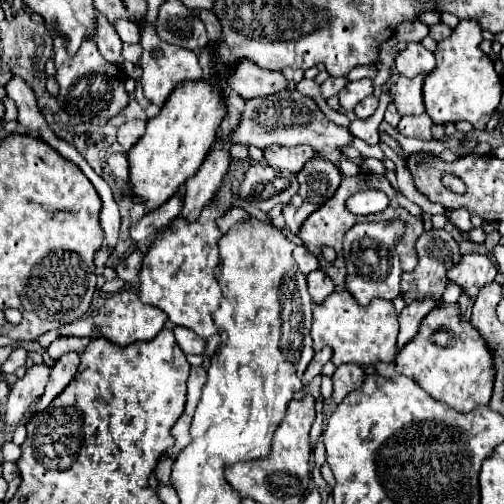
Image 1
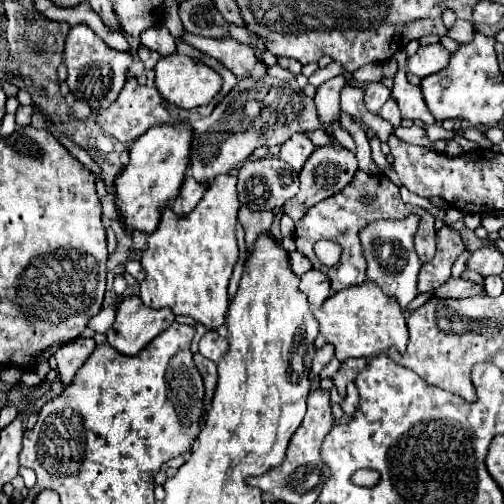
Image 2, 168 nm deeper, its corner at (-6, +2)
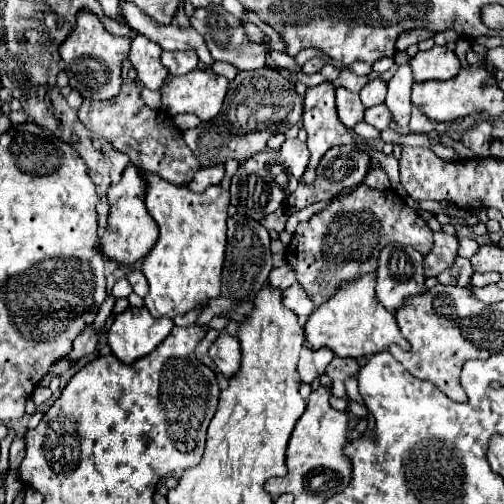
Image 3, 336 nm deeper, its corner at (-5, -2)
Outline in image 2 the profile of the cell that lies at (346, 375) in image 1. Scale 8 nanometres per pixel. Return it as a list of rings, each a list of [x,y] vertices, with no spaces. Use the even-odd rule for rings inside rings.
[[[346,359],[346,361],[342,361],[338,373],[334,375],[334,385],[336,385],[336,389],[342,397],[346,395],[346,385],[350,381],[354,381],[356,375],[360,373],[360,369],[364,369],[364,367],[366,367],[366,359]]]

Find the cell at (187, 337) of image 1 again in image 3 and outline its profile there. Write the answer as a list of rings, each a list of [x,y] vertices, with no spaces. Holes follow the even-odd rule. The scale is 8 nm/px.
[[[219,335],[209,349],[209,357],[219,367],[223,377],[229,379],[239,369],[239,361],[241,361],[241,349],[237,337]]]

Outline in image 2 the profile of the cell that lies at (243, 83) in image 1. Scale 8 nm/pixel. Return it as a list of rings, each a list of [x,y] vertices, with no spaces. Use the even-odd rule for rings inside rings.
[[[184,31],[180,41],[196,47],[204,55],[214,57],[226,69],[230,69],[238,79],[244,79],[244,77],[262,79],[266,75],[266,65],[256,59],[254,49],[244,43],[238,43],[236,39],[228,37],[228,39],[216,41],[216,39],[206,39],[206,37],[192,37],[192,33]]]

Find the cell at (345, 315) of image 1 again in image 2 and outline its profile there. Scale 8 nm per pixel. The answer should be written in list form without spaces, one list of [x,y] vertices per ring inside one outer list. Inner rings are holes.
[[[364,281],[362,285],[334,293],[332,297],[328,297],[328,301],[324,301],[320,309],[314,311],[314,317],[320,323],[320,333],[314,341],[316,349],[320,349],[324,343],[332,343],[336,347],[338,361],[350,357],[370,359],[378,353],[388,351],[390,347],[398,347],[398,351],[404,353],[408,343],[404,311],[394,297],[384,295],[382,289],[372,281]]]

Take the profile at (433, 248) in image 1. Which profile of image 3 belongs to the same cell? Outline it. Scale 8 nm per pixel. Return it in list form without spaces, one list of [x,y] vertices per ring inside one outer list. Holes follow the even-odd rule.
[[[443,231],[435,233],[435,245],[423,261],[425,279],[437,277],[441,271],[449,269],[457,257],[457,249],[459,249],[459,241],[455,235],[447,235]]]

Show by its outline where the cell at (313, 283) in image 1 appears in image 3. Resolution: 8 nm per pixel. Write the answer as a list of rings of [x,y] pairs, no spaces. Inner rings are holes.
[[[295,283],[283,291],[283,303],[287,309],[295,311],[301,319],[307,319],[315,309],[311,297],[305,293],[305,289],[299,283]]]

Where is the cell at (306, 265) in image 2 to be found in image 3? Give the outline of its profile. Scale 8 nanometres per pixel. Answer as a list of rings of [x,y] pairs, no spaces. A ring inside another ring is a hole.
[[[283,265],[283,267],[277,267],[269,273],[269,283],[273,287],[279,287],[279,289],[287,289],[291,287],[293,283],[297,281],[297,275],[295,275],[295,269],[291,265]]]

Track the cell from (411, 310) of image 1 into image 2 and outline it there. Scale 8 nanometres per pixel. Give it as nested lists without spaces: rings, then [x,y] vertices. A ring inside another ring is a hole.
[[[450,277],[444,285],[440,285],[434,293],[440,299],[462,299],[462,297],[474,297],[477,295],[485,295],[484,285],[475,284],[474,281],[464,279],[454,279]]]

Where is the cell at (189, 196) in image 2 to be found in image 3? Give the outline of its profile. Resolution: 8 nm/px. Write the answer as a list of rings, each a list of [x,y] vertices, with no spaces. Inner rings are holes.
[[[217,165],[215,169],[199,169],[197,175],[193,177],[193,181],[187,185],[191,191],[199,191],[203,193],[207,187],[211,185],[219,185],[223,179],[223,165]]]

